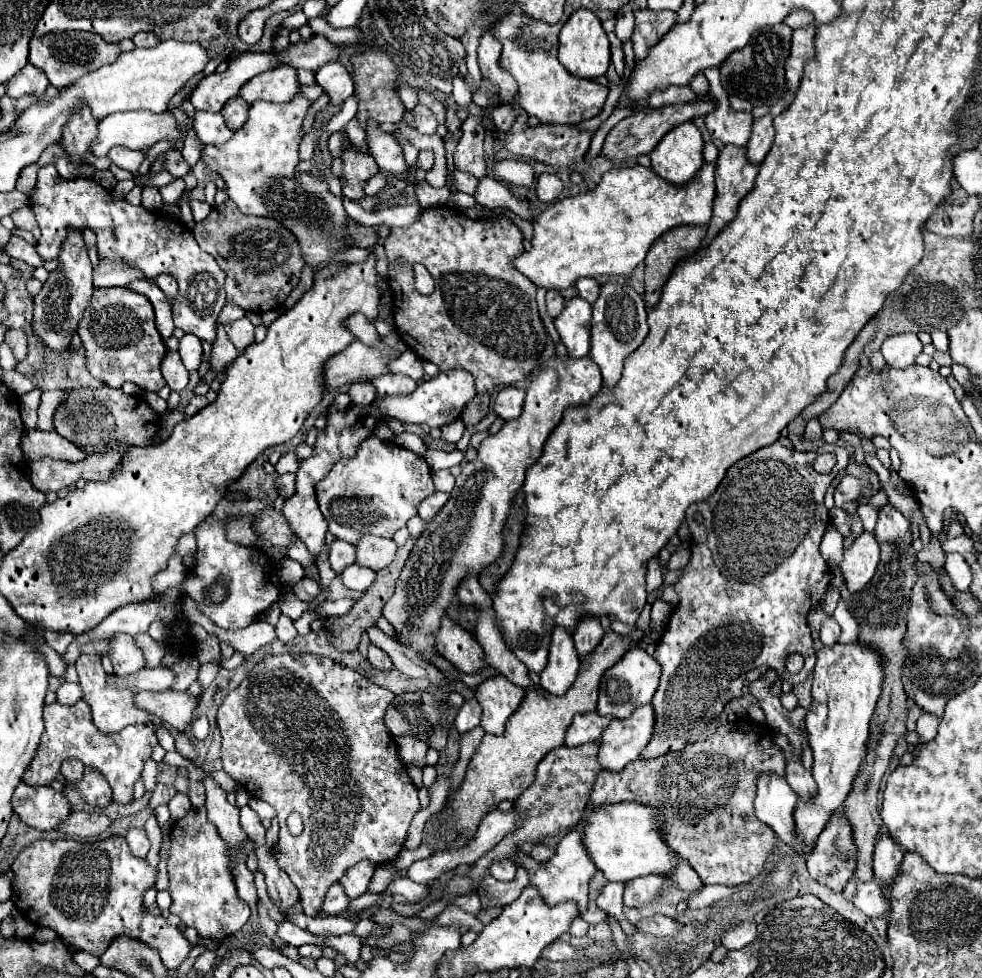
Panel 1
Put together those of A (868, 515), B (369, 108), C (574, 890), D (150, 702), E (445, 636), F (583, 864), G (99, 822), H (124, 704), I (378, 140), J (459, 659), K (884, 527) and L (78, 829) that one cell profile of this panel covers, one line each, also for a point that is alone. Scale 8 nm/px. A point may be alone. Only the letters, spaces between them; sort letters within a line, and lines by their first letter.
A
B
C F
D
E J
G L
H
I
K

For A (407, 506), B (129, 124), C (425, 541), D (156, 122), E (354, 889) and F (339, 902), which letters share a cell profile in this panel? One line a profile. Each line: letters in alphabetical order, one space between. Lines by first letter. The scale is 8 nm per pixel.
A
B D
C
E
F

